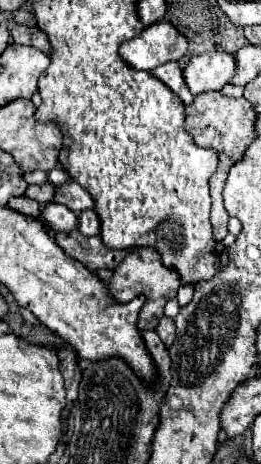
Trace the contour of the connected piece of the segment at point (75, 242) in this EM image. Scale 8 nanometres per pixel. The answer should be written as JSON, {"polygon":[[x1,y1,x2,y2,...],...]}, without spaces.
{"polygon":[[76,229,58,231,56,239,72,259,90,267,90,271,114,269,122,261,122,257,126,257,128,253,128,251,112,251,100,241,100,237,86,237]]}

